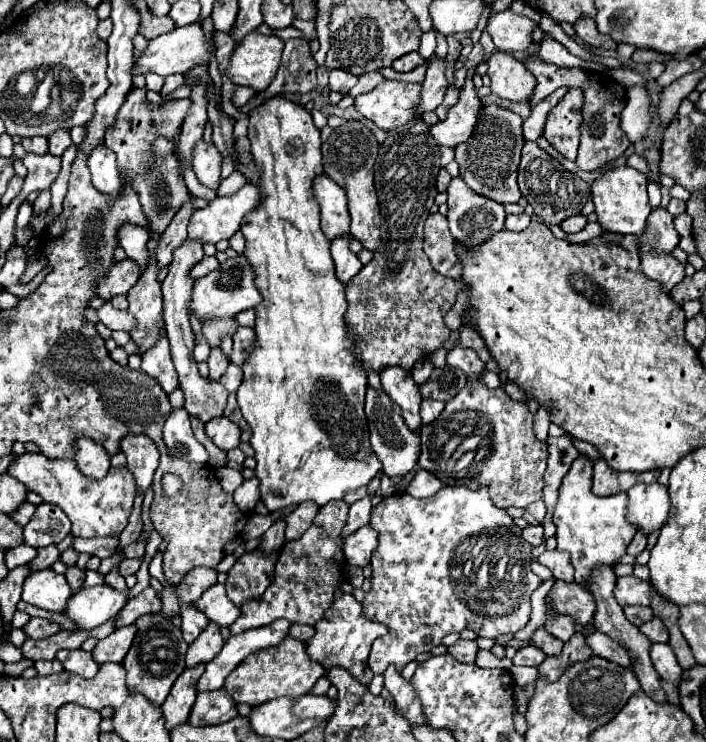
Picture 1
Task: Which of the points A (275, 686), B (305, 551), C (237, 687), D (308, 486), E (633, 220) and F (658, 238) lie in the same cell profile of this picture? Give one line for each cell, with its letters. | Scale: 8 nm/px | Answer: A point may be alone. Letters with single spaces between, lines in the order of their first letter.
A C
B
D
E
F

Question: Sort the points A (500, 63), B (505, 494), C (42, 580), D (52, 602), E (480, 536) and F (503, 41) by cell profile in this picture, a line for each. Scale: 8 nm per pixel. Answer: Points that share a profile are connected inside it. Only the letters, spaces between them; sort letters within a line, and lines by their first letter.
A
B
C D
E
F

